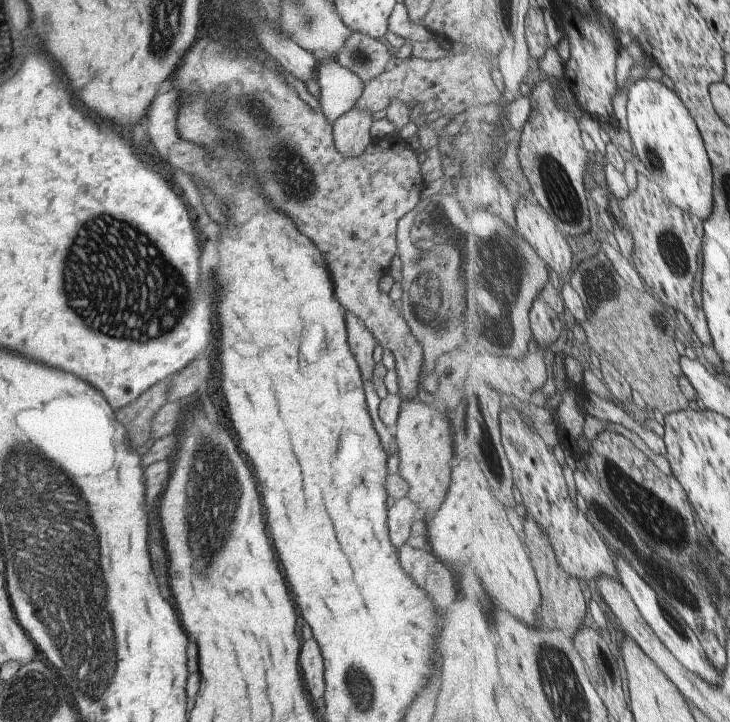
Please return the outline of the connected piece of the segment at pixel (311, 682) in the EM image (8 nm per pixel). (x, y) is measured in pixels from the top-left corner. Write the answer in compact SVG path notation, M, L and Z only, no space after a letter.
M310 638L308 642L302 644L300 666L302 666L306 688L311 696L310 700L316 704L325 692L325 669L321 649L314 638Z

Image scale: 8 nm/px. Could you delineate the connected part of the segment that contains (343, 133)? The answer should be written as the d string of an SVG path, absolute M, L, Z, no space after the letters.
M352 107L344 116L340 116L333 124L334 146L338 152L348 156L360 156L372 141L370 128L379 114L370 110L358 110Z

